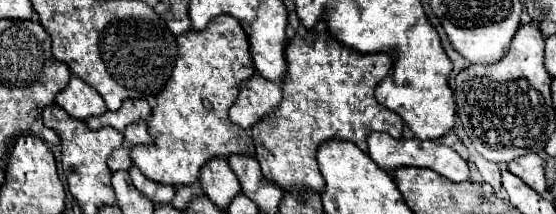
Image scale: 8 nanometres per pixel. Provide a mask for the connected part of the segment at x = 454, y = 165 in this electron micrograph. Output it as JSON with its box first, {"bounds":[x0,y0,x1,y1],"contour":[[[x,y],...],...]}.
{"bounds":[367,133,469,181],"contour":[[[373,133],[367,139],[369,143],[369,157],[387,173],[397,171],[399,167],[429,167],[443,175],[449,181],[469,181],[469,167],[451,147],[441,145],[437,141],[419,141],[419,139],[393,139],[389,133]]]}

